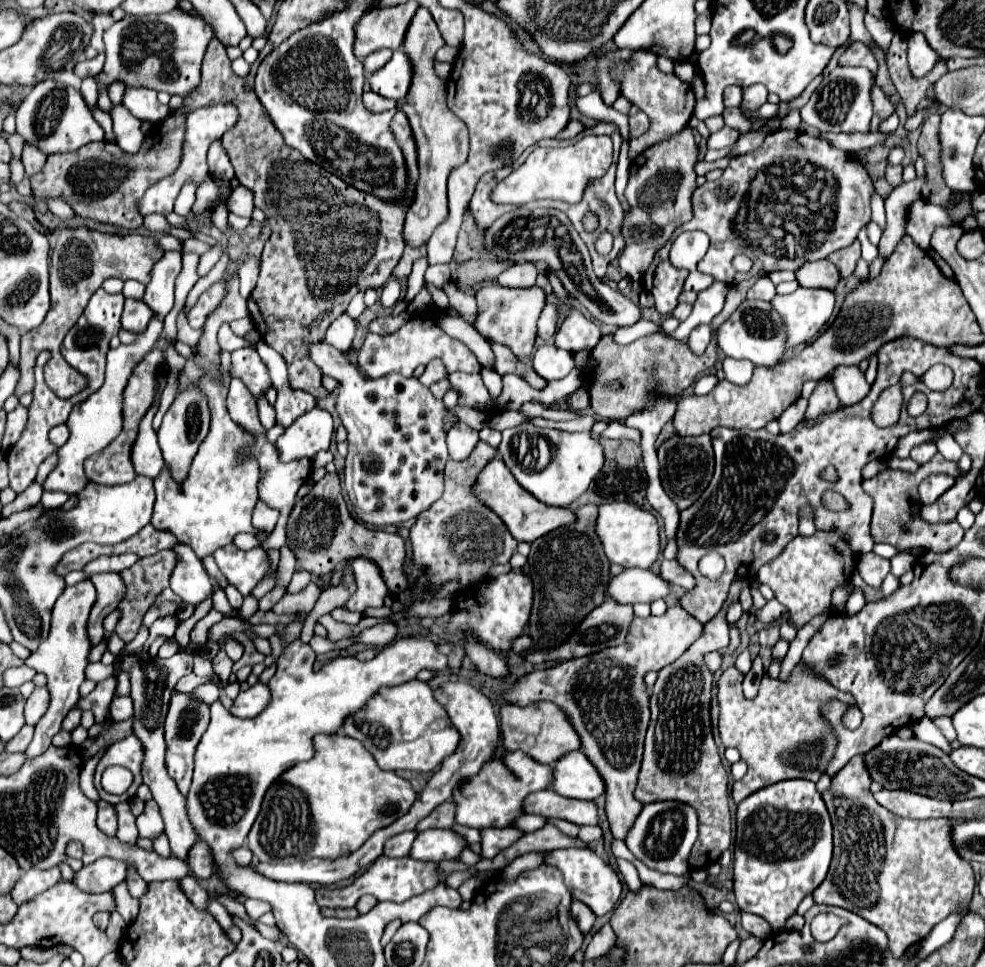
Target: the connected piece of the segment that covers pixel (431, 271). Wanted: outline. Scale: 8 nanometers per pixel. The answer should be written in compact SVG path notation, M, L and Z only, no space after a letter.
M431 266L425 272L425 284L433 284L441 288L445 282L449 282L449 266Z

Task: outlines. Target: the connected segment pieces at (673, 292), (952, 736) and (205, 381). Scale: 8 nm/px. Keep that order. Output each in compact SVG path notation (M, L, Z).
M673 238L655 254L653 264L643 276L643 288L647 288L655 298L655 308L661 314L671 314L673 308L679 304L679 294L683 292L683 284L687 278L687 270L675 268L669 262Z
M939 717L932 720L932 722L941 730L944 737L952 742L956 740L957 734L953 727L952 720L949 717Z
M229 276L229 278L223 278L225 282L225 298L217 304L217 308L207 316L205 324L203 324L203 334L197 342L197 354L195 354L195 362L203 368L203 374L191 382L185 390L189 388L195 388L199 392L205 394L207 402L209 402L209 410L211 410L211 428L209 428L209 434L207 438L203 440L203 444L199 446L199 452L193 459L191 469L185 480L183 486L179 486L177 482L171 478L169 470L165 465L163 468L163 476L161 478L155 478L154 488L155 496L155 508L153 508L153 518L151 518L151 524L161 530L161 532L171 532L181 544L187 544L193 548L195 554L199 554L199 558L205 558L209 554L213 554L217 548L223 548L227 544L233 542L233 538L241 532L249 532L249 534L259 534L259 530L251 524L251 512L253 512L253 506L257 502L257 476L259 476L259 462L251 456L245 456L241 450L251 446L255 442L255 438L243 430L239 424L235 424L231 420L231 416L227 414L227 406L225 406L225 398L227 398L227 386L225 382L221 380L221 372L219 372L219 366L221 366L221 348L217 344L217 332L221 328L223 322L231 322L235 318L243 318L243 316L249 316L249 308L247 308L247 300L241 298L239 294L239 278L237 276Z

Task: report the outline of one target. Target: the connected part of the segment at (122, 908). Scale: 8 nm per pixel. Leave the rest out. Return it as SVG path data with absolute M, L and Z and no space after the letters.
M123 881L118 884L113 890L116 900L116 910L121 914L126 923L133 922L139 913L140 903L139 900L135 900L133 897L129 897L128 888Z

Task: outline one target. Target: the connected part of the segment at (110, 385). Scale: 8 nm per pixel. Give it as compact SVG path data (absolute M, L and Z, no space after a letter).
M155 314L151 318L151 322L147 324L147 328L143 332L137 334L135 342L131 344L121 344L115 350L107 352L107 374L105 374L105 384L101 386L99 392L91 394L85 402L79 402L73 406L69 420L67 420L67 428L71 432L69 440L65 442L65 446L59 448L57 456L59 456L59 464L57 468L47 476L43 488L45 490L53 490L53 492L65 492L65 494L77 494L79 490L83 490L83 486L87 484L87 476L83 470L83 462L85 458L101 452L103 448L107 448L121 432L123 428L123 390L127 386L129 376L133 374L133 368L139 364L139 360L155 348L159 336L163 332L163 320Z

